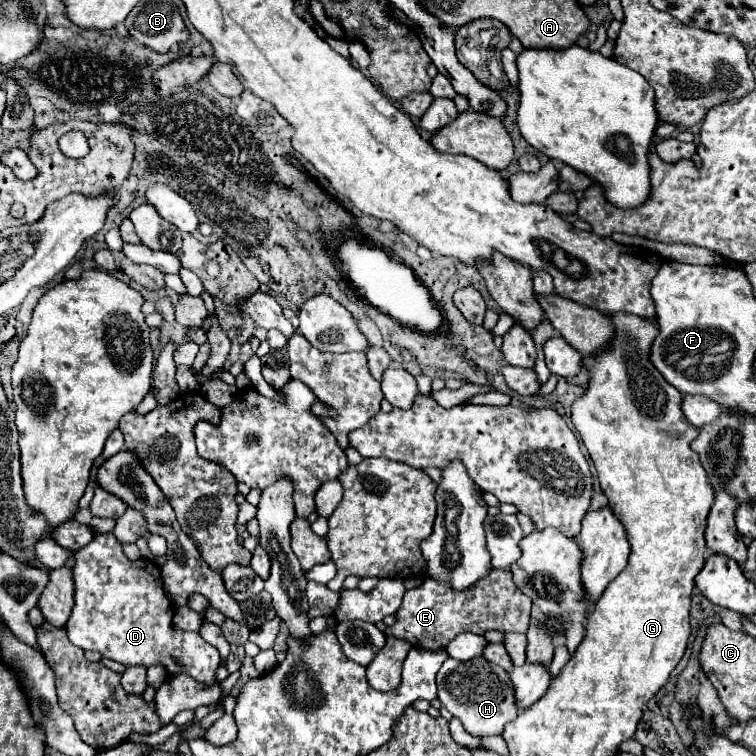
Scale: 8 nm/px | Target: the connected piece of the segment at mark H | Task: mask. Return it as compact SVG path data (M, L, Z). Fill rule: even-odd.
M476 657L466 663L446 659L438 671L436 683L442 707L446 707L454 717L458 717L464 729L474 737L500 735L504 731L504 725L514 721L520 713L510 675L500 665L492 665L484 657Z

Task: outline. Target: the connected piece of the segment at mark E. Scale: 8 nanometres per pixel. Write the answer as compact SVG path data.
M492 569L488 577L482 577L476 581L476 585L472 585L472 589L464 589L464 593L456 593L456 589L440 585L440 581L434 581L434 577L424 577L420 587L406 591L404 601L394 615L396 623L386 627L384 635L404 639L412 643L412 647L440 651L464 631L478 635L492 629L502 633L526 633L530 623L530 605L532 601L516 587L508 569Z

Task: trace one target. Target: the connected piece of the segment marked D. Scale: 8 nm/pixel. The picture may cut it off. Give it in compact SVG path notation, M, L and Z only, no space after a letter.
M98 533L84 549L74 553L74 609L66 623L68 639L82 649L98 651L102 657L118 661L122 665L162 665L170 675L188 675L200 683L216 683L216 669L220 663L218 651L208 645L196 631L182 631L172 625L172 601L168 601L162 581L160 567L156 561L130 561L122 553L122 543L114 533Z

